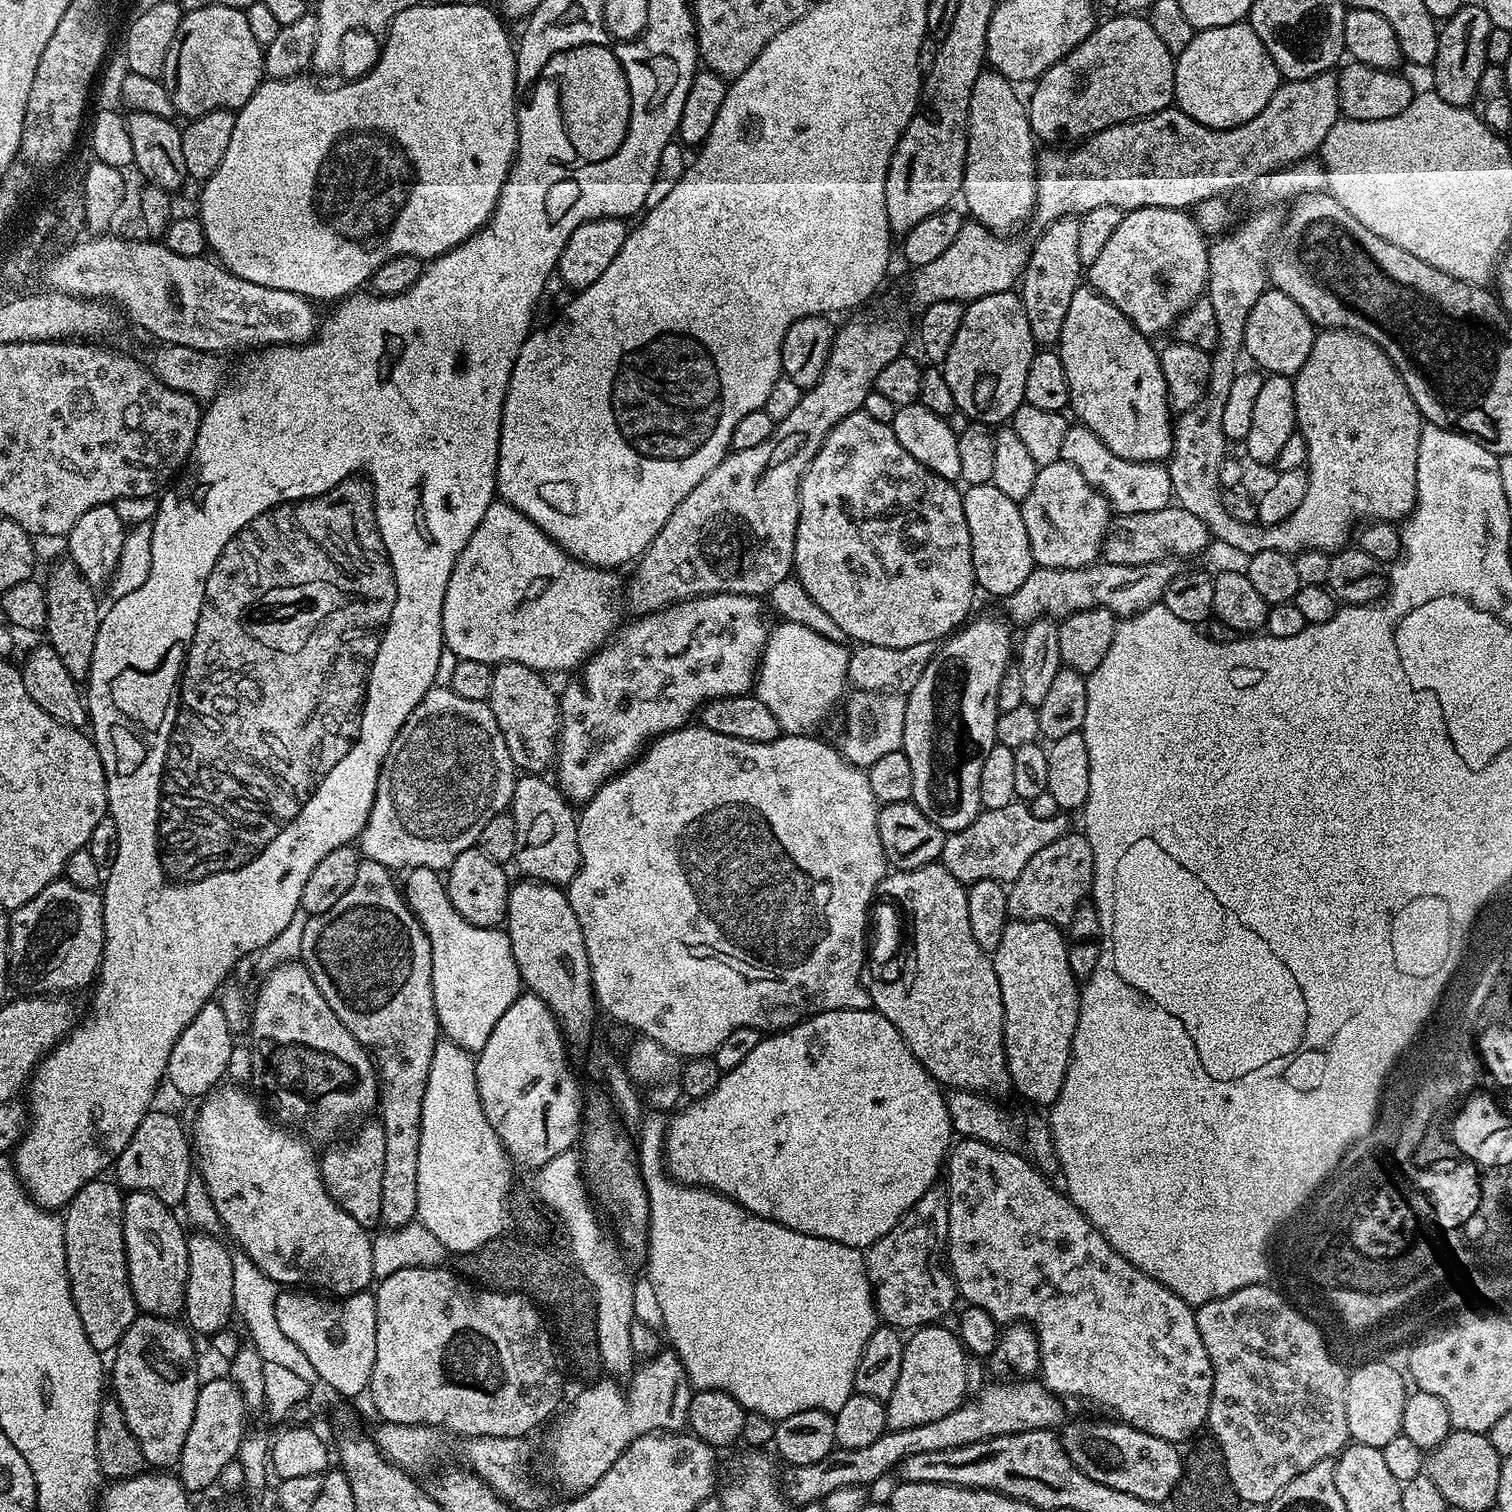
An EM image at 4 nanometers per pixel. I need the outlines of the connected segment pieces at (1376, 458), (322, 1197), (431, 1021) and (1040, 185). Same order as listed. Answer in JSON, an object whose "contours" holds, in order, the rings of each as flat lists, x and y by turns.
{"contours":[[[1244,264,1244,268,1236,268,1236,272,1224,272,1224,276,1220,276,1220,280,1216,280,1216,284,1208,284,1206,289,1206,298,1214,306,1214,318,1218,318,1218,342,1211,353,1210,374,1208,375,1204,395,1200,397,1200,401,1193,408,1179,413,1178,419,1174,424,1172,454,1167,461,1166,467,1172,479,1172,494,1175,503,1179,507,1190,510,1190,514,1195,514,1197,518,1202,518,1202,522,1206,522,1208,527,1208,535,1213,541,1221,540,1226,547,1233,548,1236,552,1241,552,1241,557,1244,558,1254,554,1262,554,1262,550,1278,550,1279,552,1295,554,1309,548,1316,548,1319,552,1331,554,1349,543,1348,535,1351,534,1352,527,1354,527,1353,532,1357,527,1356,520,1360,520,1359,522,1371,522,1377,519,1400,522,1411,516,1412,507,1416,504,1416,463,1418,462,1418,446,1420,445,1420,430,1422,427,1420,411,1414,402,1414,398,1410,398,1410,390,1406,390,1406,382,1400,377,1398,370,1392,365,1388,355,1374,342,1370,342,1370,338,1344,329,1323,329,1319,331,1311,344,1310,358,1306,358,1302,370,1297,372,1294,377,1296,386,1296,426,1302,434,1302,438,1306,438,1306,446,1308,447,1308,462,1306,465,1308,469,1308,489,1306,490,1306,498,1302,498,1298,510,1294,510,1294,514,1290,514,1290,518,1286,518,1277,524,1261,524,1259,522,1247,524,1246,522,1238,522,1238,518,1230,518,1230,514,1226,514,1226,506,1220,497,1222,487,1220,485,1219,471,1221,463,1229,451,1227,448,1230,448,1230,441,1226,439,1222,430,1222,413,1224,413,1226,407,1226,398,1230,398,1230,386,1234,386,1238,375,1238,369,1232,365,1232,300,1236,300,1236,288,1252,288,1252,264]],[[217,1087,200,1104,205,1103,196,1116,194,1144,199,1156,198,1172,216,1211,217,1221,236,1239,240,1247,237,1249,249,1256,254,1266,278,1286,309,1284,312,1287,309,1289,323,1290,336,1298,371,1289,374,1284,373,1237,369,1229,354,1222,354,1218,350,1218,326,1190,324,1177,320,1175,318,1152,312,1149,315,1147,303,1135,277,1123,266,1108,264,1113,263,1106,247,1092,247,1087,224,1087]],[[364,858,354,874,354,886,326,910,326,914,309,916,302,933,299,959,308,967,322,998,338,1018,365,1045,374,1057,380,1094,378,1119,386,1134,386,1166,382,1166,382,1210,380,1224,385,1229,411,1224,418,1206,418,1146,422,1126,422,1098,430,1078,430,1062,441,1039,440,1023,434,1010,432,989,432,951,430,942,408,909,401,889,392,881,393,873,378,862]],[[1329,70,1305,80,1284,80,1274,98,1258,110,1250,122,1233,128,1207,128,1175,106,1163,108,1153,116,1130,120,1127,124,1115,124,1096,132,1087,140,1077,143,1073,152,1060,150,1041,151,1036,162,1036,210,1035,223,1047,226,1063,216,1079,217,1094,210,1094,206,1118,206,1133,208,1191,209,1206,198,1224,196,1243,184,1251,185,1262,174,1277,172,1299,160,1307,160,1319,153,1326,134,1341,119,1338,102,1337,73]]]}

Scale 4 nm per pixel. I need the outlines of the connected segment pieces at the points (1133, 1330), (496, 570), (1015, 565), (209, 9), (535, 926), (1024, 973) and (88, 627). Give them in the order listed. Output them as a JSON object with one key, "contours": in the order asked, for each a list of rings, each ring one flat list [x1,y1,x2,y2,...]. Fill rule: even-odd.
{"contours":[[[961,1139,953,1143,946,1157,946,1187,948,1190,948,1243,946,1245,946,1267,956,1281,956,1291,964,1296,973,1308,986,1310,997,1325,1007,1326,1023,1322,1036,1331,1040,1340,1039,1379,1045,1388,1057,1398,1064,1396,1081,1396,1108,1412,1113,1412,1117,1421,1140,1428,1146,1434,1154,1434,1163,1440,1181,1442,1191,1441,1196,1431,1205,1427,1210,1410,1210,1394,1212,1393,1212,1367,1206,1354,1206,1346,1202,1346,1202,1334,1198,1334,1198,1322,1193,1305,1188,1304,1174,1290,1162,1286,1162,1282,1151,1280,1138,1266,1126,1262,1122,1254,1118,1254,1106,1242,1106,1238,1079,1210,1059,1187,1051,1188,1048,1180,1037,1165,1025,1158,1019,1151,996,1148,981,1140]],[[499,498,492,501,486,510,482,522,478,522,478,530,470,534,470,542,466,542,466,550,458,554,458,562,454,562,454,570,450,574,450,582,446,582,446,598,442,602,442,634,444,646,449,653,453,652,456,660,469,660,470,662,486,662,490,665,521,664,532,668,535,672,549,674,548,672,564,672,567,668,579,669,592,656,599,652,610,637,621,627,620,608,622,612,622,576,621,573,611,568,596,568,587,564,585,560,578,560,559,548,537,524,530,522,526,514,522,514,514,506,510,506]],[[991,483,965,487,962,495,966,526,970,526,970,550,979,591,1006,598,1014,594,1026,578,1030,578,1034,567,1030,538,1026,534,1026,522,1022,522,1019,503,1006,498,1006,494]],[[200,6,193,12,184,12,180,17,178,34,170,42,170,54,166,54,166,66,162,83,172,96,177,113,184,118,195,118,219,108,240,109,250,102,254,90,265,79,262,45,250,30,247,11,230,6]],[[520,878,517,884,515,881,508,889,506,931,523,987,550,1006,569,1045,587,1045,594,1036,592,1027,596,1024,598,1005,592,992,582,926,578,926,578,914,570,906,567,891,543,880]],[[1009,919,1006,930,1002,930,1002,942,996,951,991,953,994,974,998,974,998,986,1002,990,1002,1010,1004,1011,1004,1057,1008,1063,1008,1078,1011,1087,1016,1088,1020,1096,1025,1096,1032,1104,1044,1104,1050,1106,1056,1100,1062,1090,1062,1082,1066,1078,1068,1063,1072,1057,1072,1043,1074,1042,1074,1032,1078,1026,1078,1014,1080,1013,1080,994,1082,991,1078,979,1071,972,1070,959,1067,957,1068,941,1061,925,1052,924,1048,920,1018,920]],[[63,558,48,572,48,580,44,584,46,594,46,622,43,631,48,632,46,643,52,647,54,654,62,658,62,666,72,675,77,682,87,681,90,662,94,658,94,642,100,629,100,617,102,615,102,604,96,601,93,585,86,582,86,578,78,570,78,566,70,558]]]}

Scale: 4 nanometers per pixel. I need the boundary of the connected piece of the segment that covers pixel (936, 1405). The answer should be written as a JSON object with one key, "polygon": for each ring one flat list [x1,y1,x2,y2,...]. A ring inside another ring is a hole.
{"polygon":[[940,1322,929,1324,915,1329,905,1339,902,1374,898,1374,898,1386,894,1386,894,1394,886,1402,889,1429,922,1426,934,1418,942,1418,942,1414,950,1414,965,1399,969,1357,959,1335,944,1326]]}

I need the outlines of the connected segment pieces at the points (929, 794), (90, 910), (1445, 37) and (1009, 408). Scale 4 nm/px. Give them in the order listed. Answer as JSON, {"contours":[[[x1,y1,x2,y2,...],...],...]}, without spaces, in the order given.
{"contours":[[[992,616,969,619,937,647,932,661,922,670,906,696,906,722,904,746,906,758,910,758,910,771,914,774,914,790,911,803,917,804,945,834,957,832,974,817,980,815,980,779,982,762,996,745,996,718,998,690,1002,678,1010,670,1014,660,1014,632,1007,619,995,620]],[[55,880,50,886,46,886,46,890,42,890,34,898,30,898,30,902,26,902,22,906,11,909,8,917,8,974,13,985,16,984,28,994,72,994,75,988,84,988,93,983,97,979,100,970,100,959,104,953,104,902,99,891,91,892,90,890,82,890,78,886,74,886,69,880]],[[1466,2,1443,21,1439,29,1438,54,1436,61,1430,66,1434,91,1442,102,1450,102,1455,108,1466,108,1471,105,1474,94,1478,90,1478,78,1482,78,1482,70,1489,65,1486,58,1486,38,1492,29,1490,18,1486,14,1483,3]],[[1015,291,995,292,971,301,964,309,958,334,954,334,954,346,950,346,950,354,942,365,957,409,961,413,965,412,973,421,989,426,1000,426,1011,421,1014,410,1018,410,1018,406,1024,403,1026,370,1030,370,1032,356,1037,350,1038,345,1031,336,1026,310,1023,308,1021,297]]]}

